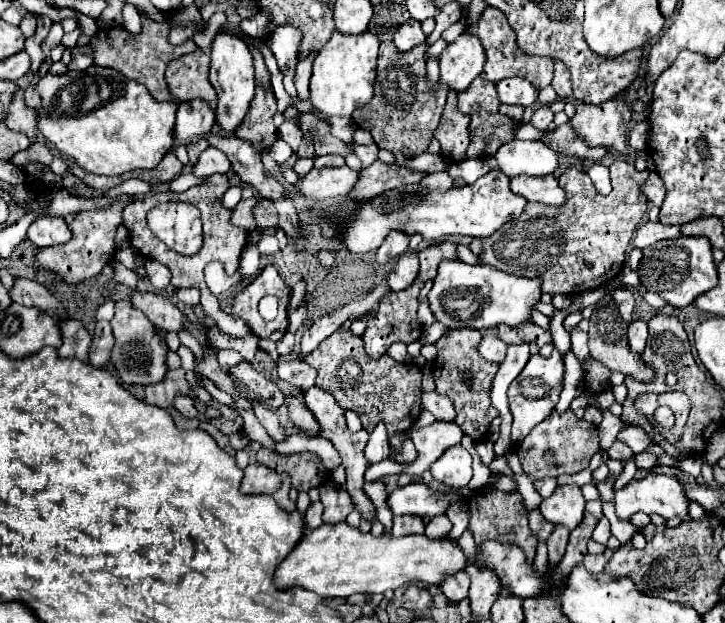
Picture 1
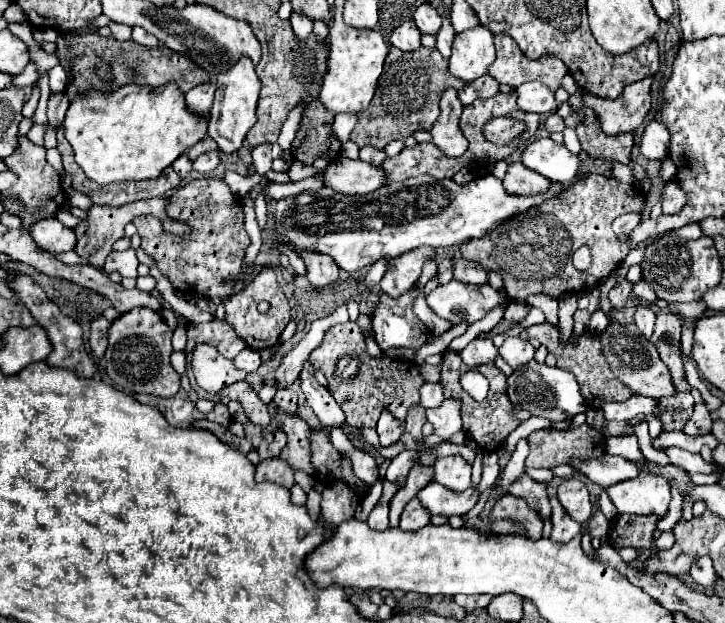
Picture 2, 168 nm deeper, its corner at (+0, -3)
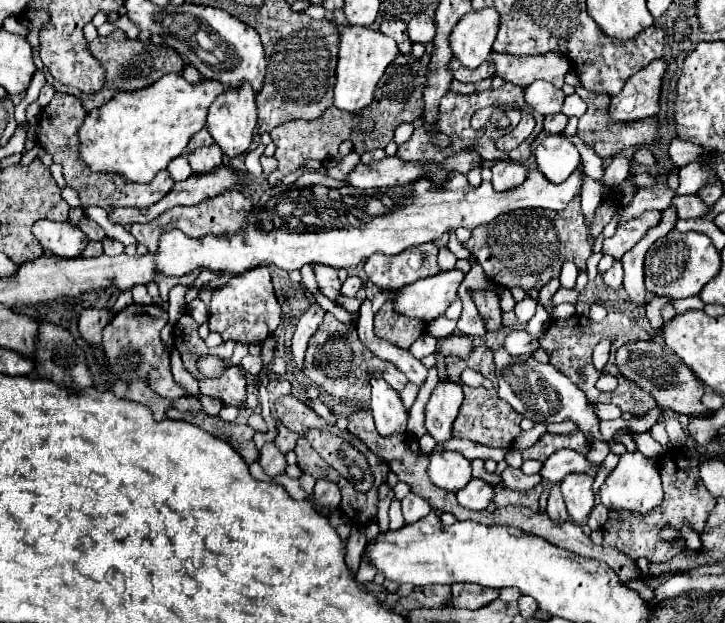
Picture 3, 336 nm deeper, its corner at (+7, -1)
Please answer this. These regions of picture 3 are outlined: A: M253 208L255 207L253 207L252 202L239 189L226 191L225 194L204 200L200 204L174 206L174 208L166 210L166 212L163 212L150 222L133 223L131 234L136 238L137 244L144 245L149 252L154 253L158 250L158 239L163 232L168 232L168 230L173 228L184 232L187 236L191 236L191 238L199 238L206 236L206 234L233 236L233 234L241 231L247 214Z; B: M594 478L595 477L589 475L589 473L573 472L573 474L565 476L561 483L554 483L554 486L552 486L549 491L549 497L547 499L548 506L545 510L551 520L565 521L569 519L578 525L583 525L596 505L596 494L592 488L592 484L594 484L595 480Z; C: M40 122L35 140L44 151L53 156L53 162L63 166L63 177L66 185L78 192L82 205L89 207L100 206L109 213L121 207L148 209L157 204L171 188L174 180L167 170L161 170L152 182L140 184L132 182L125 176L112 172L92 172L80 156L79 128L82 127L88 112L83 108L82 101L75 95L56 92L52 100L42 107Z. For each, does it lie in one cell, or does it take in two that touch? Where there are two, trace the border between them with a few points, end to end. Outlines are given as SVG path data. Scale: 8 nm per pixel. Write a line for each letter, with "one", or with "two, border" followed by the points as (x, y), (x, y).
A: one
B: two, border (559, 483), (562, 499), (569, 518)
C: one

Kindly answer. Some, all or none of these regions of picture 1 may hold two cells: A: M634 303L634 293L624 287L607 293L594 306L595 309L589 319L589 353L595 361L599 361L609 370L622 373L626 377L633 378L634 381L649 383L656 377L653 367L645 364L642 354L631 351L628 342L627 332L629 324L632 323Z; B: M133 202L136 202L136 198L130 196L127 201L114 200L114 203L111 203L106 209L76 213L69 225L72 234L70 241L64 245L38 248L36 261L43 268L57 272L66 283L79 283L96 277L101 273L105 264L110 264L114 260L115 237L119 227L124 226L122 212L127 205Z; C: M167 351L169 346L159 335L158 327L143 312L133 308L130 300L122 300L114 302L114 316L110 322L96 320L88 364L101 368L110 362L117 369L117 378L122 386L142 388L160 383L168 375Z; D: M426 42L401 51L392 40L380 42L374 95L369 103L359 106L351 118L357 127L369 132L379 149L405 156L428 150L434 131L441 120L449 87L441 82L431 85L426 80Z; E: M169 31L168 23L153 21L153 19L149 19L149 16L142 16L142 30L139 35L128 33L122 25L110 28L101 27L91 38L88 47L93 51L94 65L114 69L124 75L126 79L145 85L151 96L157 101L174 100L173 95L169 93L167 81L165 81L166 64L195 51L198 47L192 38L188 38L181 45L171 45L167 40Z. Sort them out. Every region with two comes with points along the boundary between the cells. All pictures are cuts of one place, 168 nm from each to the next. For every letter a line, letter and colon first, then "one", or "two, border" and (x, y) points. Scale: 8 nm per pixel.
A: two, border (611, 293), (618, 314), (628, 324)
B: one
C: two, border (110, 322), (114, 340), (109, 355), (110, 361)
D: one
E: one

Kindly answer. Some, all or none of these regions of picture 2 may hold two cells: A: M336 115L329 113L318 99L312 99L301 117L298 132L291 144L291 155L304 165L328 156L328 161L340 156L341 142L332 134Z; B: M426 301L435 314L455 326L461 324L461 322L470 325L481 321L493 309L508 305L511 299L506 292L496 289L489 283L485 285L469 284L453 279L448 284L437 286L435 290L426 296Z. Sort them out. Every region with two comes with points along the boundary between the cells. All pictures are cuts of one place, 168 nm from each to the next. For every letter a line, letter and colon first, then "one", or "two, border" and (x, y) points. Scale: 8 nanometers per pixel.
A: one
B: one

